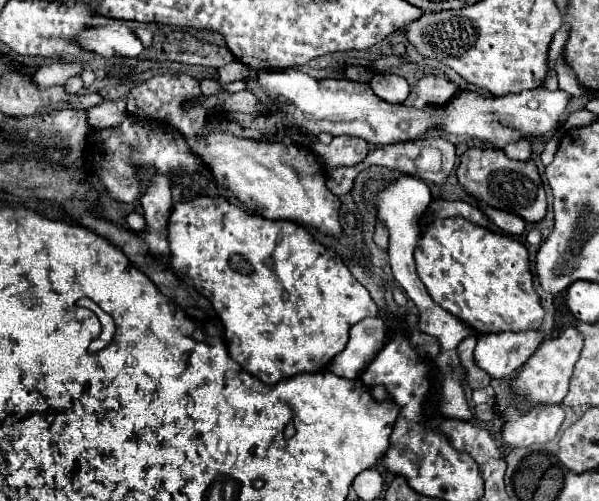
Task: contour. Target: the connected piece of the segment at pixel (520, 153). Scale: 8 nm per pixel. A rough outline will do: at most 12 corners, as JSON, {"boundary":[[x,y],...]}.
{"boundary":[[525,139],[505,145],[509,159],[527,161],[531,147]]}

